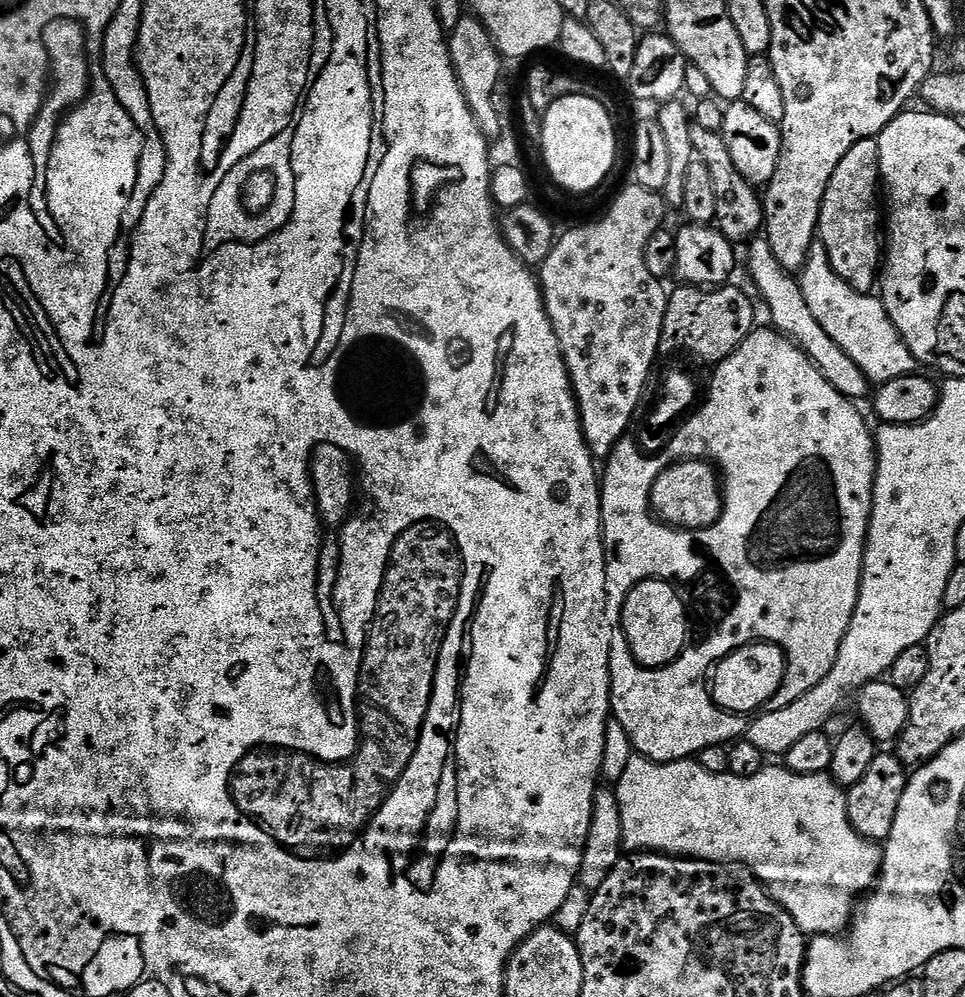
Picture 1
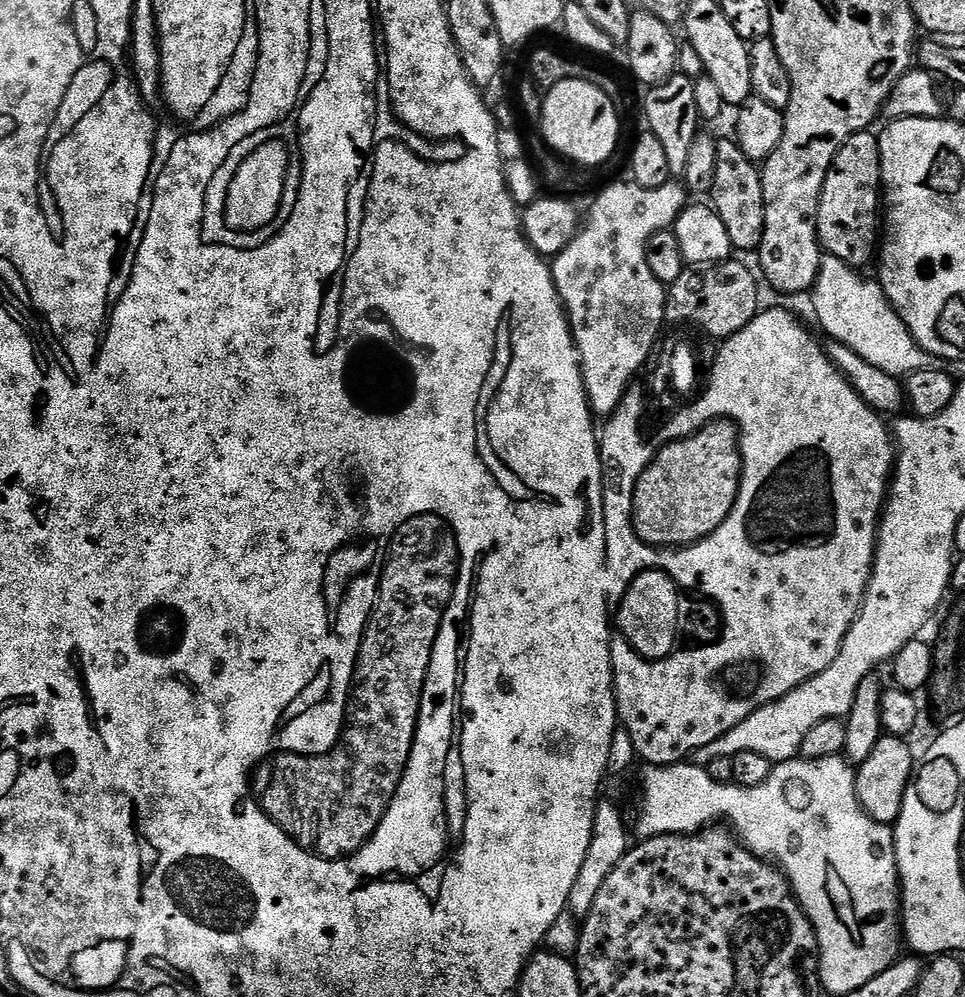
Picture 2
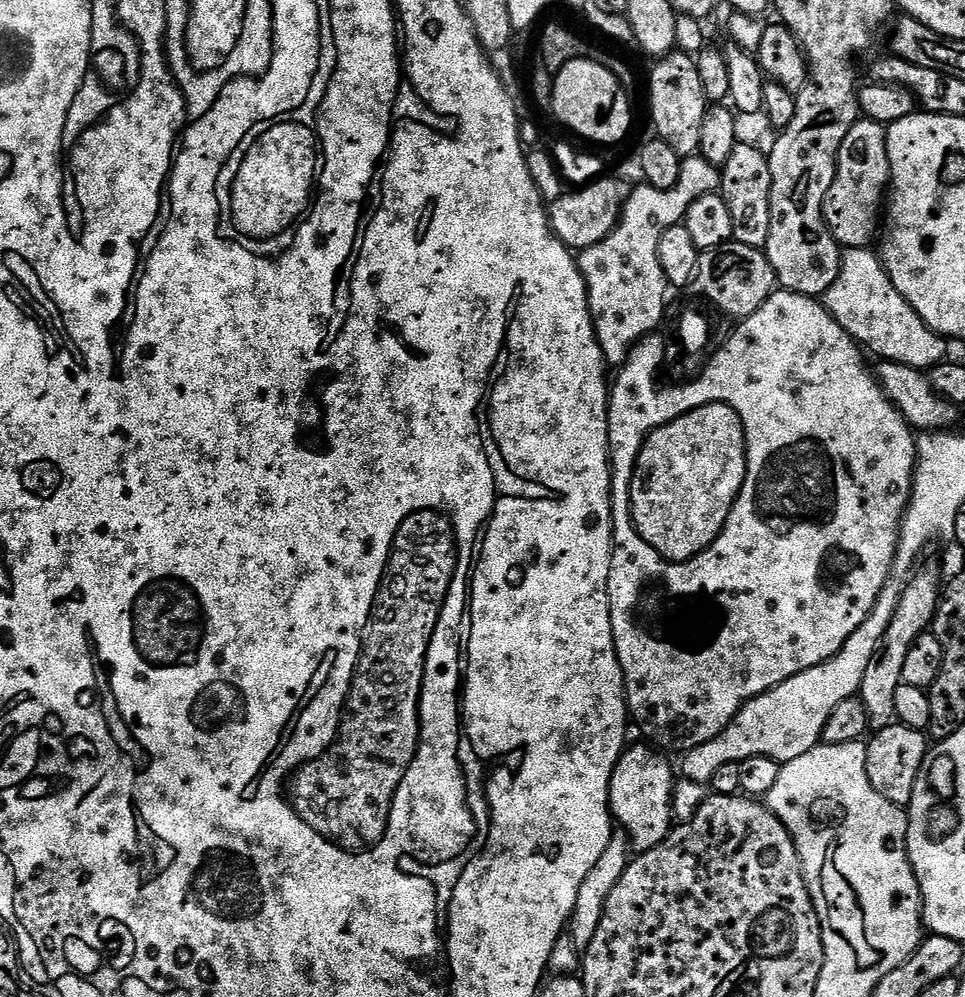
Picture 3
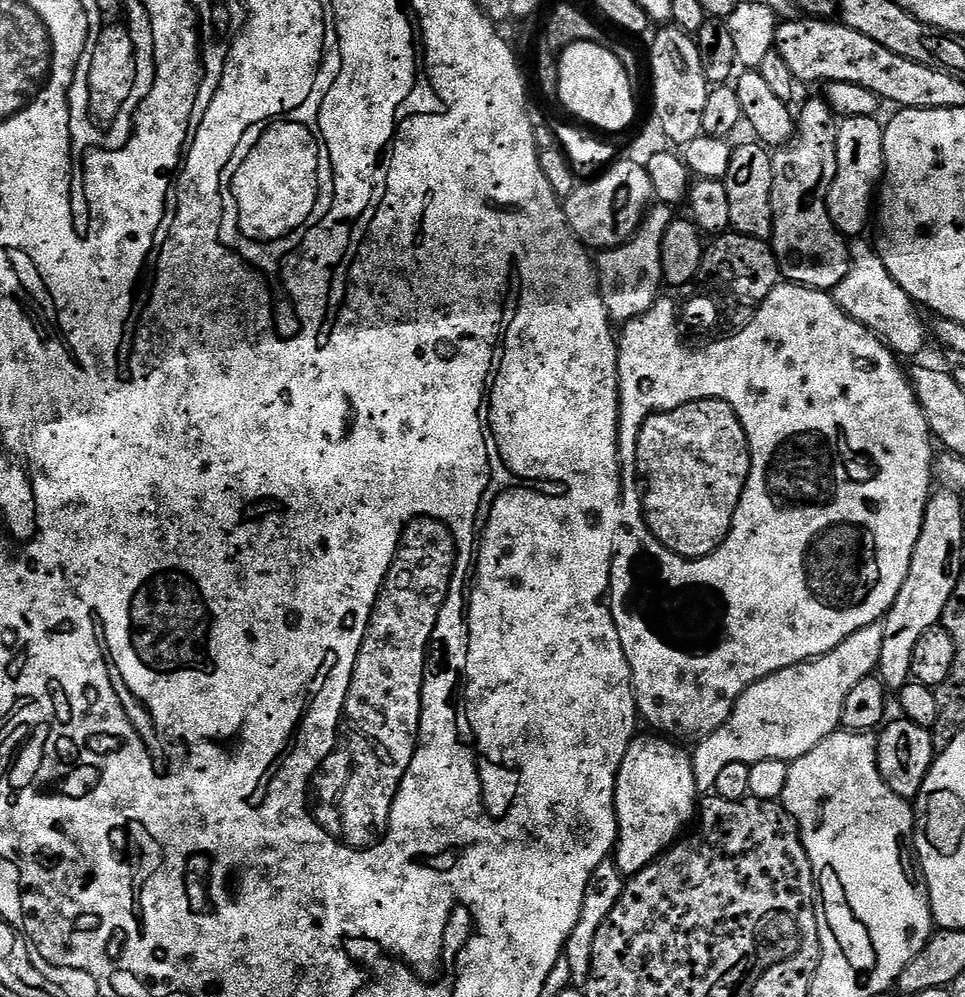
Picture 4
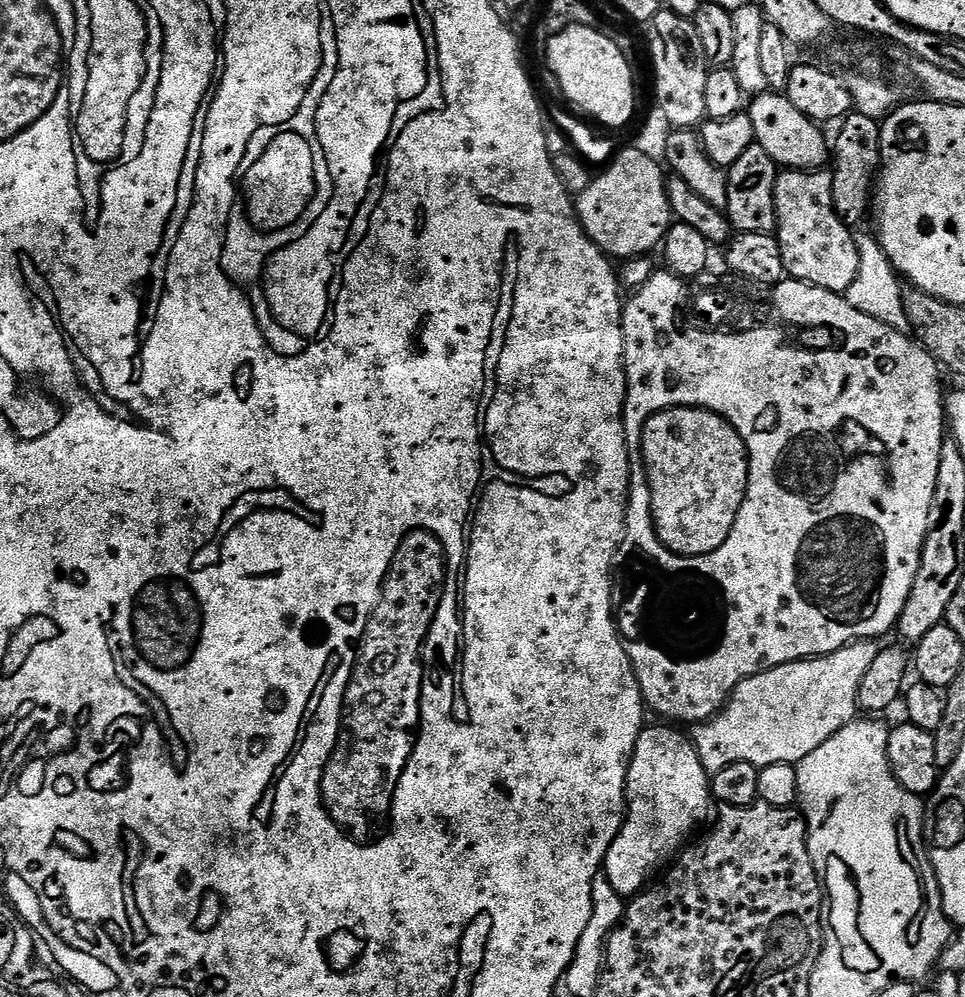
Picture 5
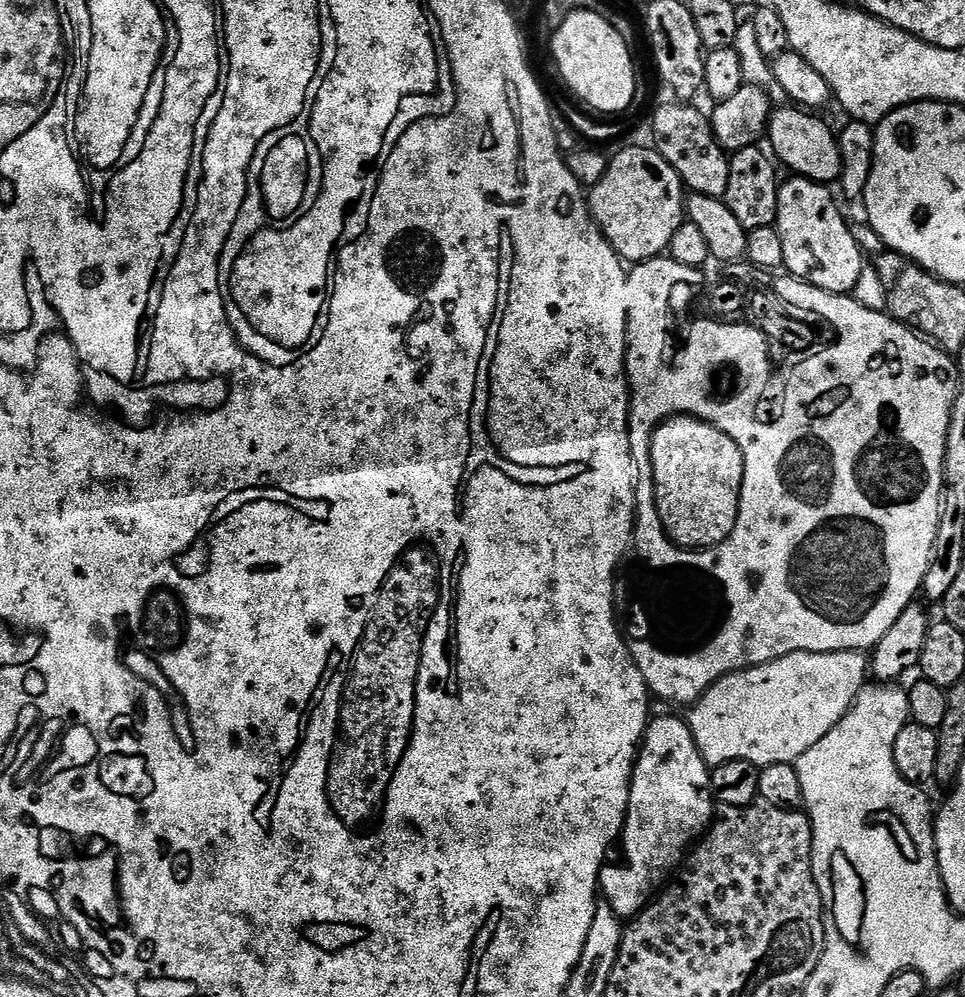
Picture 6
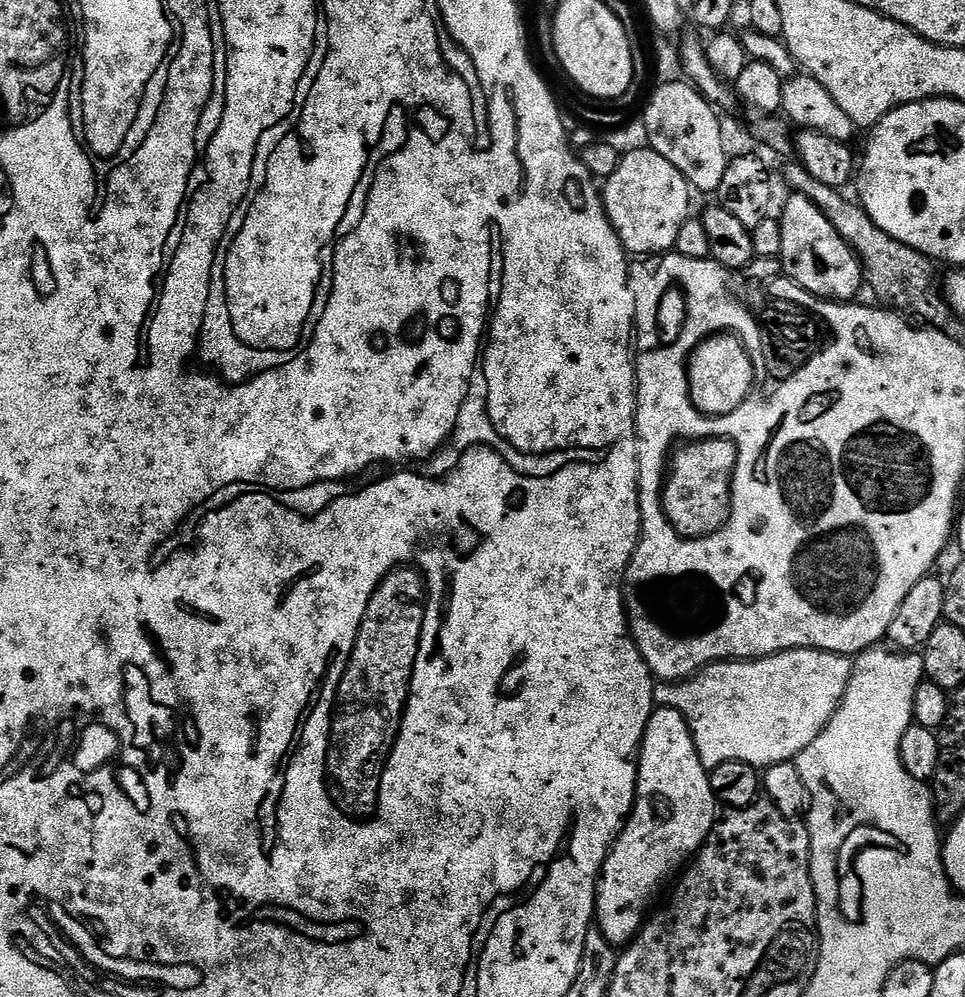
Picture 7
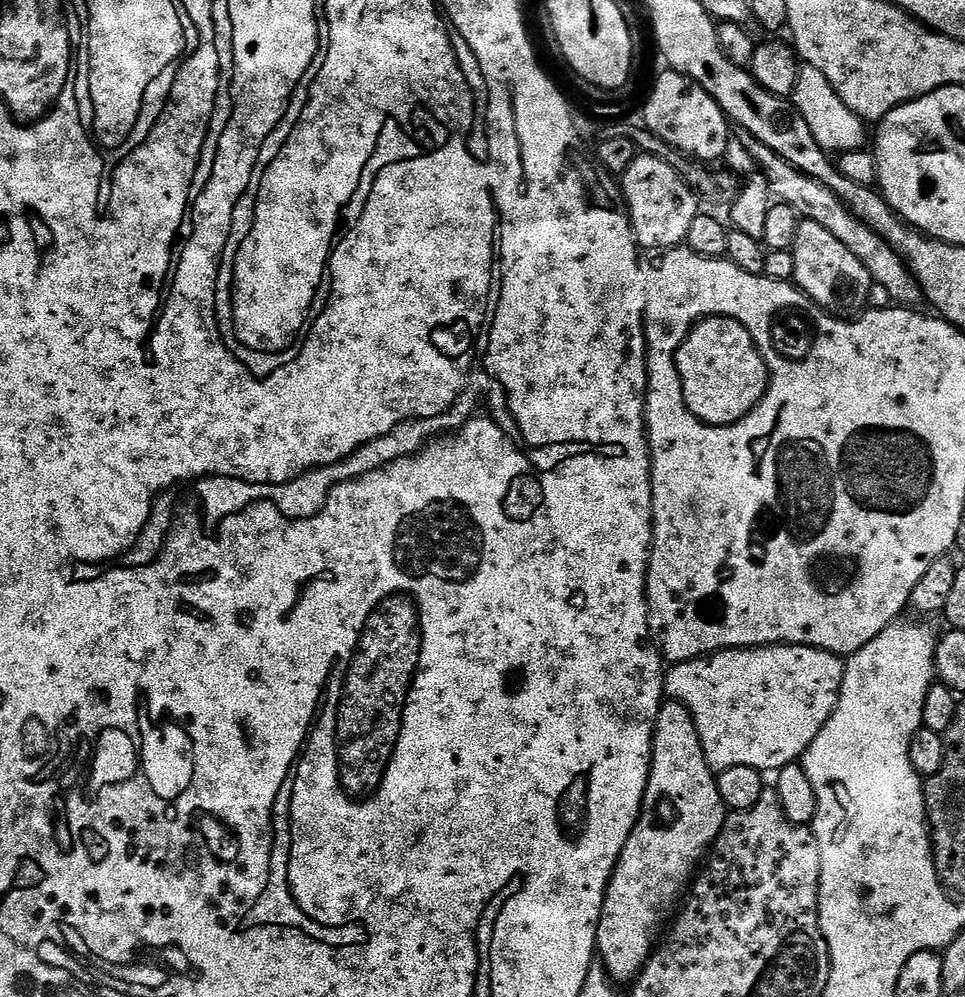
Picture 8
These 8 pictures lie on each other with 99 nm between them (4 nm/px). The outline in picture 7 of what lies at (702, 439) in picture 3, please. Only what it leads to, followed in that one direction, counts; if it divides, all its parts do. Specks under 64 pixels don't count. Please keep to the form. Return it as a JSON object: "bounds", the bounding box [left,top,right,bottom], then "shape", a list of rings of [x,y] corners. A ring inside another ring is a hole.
{"bounds":[662,437,737,539],"shape":[[[713,437],[694,440],[673,453],[662,488],[662,503],[668,523],[684,539],[696,539],[717,532],[729,518],[733,472],[737,448],[732,440]]]}

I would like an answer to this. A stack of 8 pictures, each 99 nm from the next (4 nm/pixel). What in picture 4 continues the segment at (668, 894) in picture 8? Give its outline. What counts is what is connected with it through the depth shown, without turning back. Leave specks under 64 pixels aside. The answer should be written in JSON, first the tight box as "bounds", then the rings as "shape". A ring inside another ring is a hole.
{"bounds":[614,734,698,878],"shape":[[[644,734],[637,735],[636,739],[630,742],[630,746],[626,750],[626,758],[622,758],[622,766],[616,775],[616,846],[614,849],[614,859],[618,870],[623,872],[625,877],[631,878],[636,876],[646,866],[653,864],[656,859],[668,851],[673,844],[681,839],[680,831],[687,826],[688,823],[693,823],[694,817],[698,812],[698,793],[696,790],[696,779],[694,778],[694,766],[692,765],[692,757],[686,751],[683,752],[679,743],[673,742],[671,739],[665,738],[660,734],[648,734],[652,736],[644,736]]]}

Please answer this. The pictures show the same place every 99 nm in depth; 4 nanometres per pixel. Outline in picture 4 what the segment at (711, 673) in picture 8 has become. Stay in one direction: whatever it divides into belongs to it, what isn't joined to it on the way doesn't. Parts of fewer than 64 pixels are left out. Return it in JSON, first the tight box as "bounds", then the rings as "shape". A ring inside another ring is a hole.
{"bounds":[691,624,883,793],"shape":[[[880,624],[866,626],[824,656],[775,672],[747,688],[727,722],[699,741],[696,752],[691,753],[697,793],[711,793],[718,782],[718,773],[730,766],[730,762],[749,766],[767,760],[791,762],[837,731],[850,690],[879,669],[883,633]]]}

